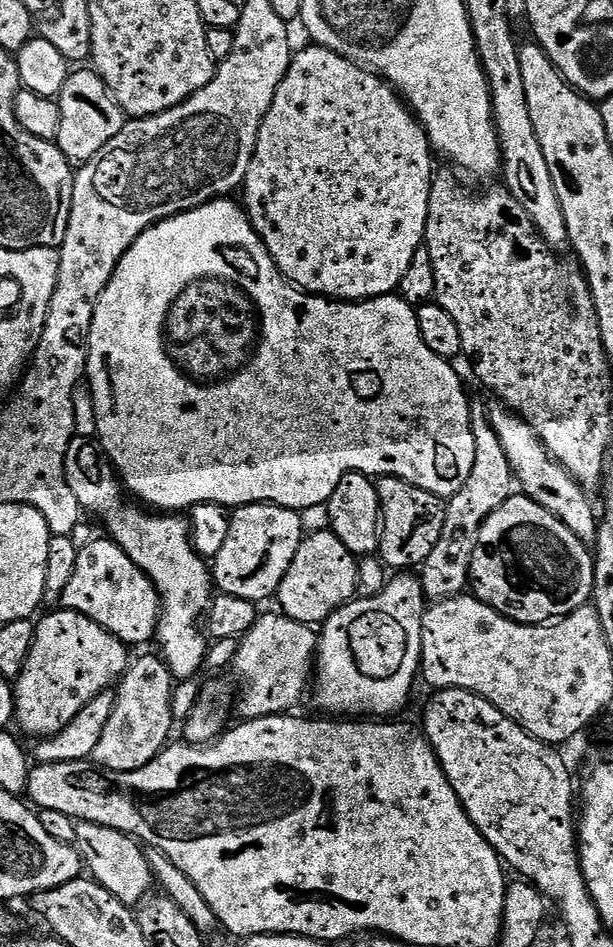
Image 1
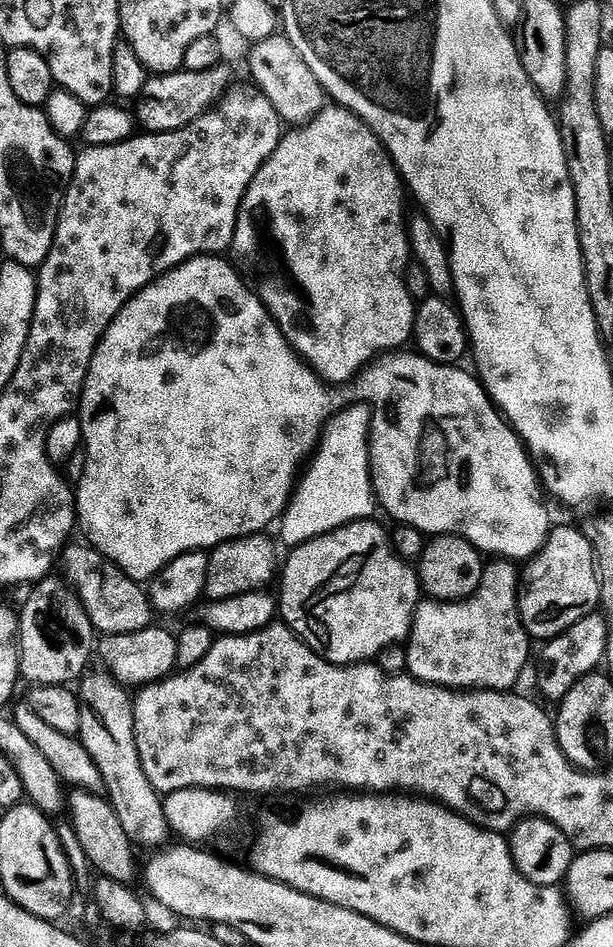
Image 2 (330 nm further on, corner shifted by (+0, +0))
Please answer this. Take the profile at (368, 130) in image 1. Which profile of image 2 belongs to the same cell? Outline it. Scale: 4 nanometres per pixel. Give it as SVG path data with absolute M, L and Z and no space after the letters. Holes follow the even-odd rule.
M326 106L307 124L296 126L292 132L283 137L280 145L270 154L270 158L258 170L258 174L250 182L243 202L240 203L240 213L236 219L236 233L232 239L231 251L242 263L248 264L242 268L247 283L254 286L254 291L264 304L264 309L276 321L280 332L287 338L289 344L310 365L321 381L332 384L344 384L347 380L357 379L365 366L377 359L381 354L400 350L404 344L413 339L412 327L416 321L417 301L412 299L404 281L410 263L410 245L408 243L408 225L404 216L404 196L406 188L402 177L388 155L380 137L372 131L369 124L364 123L359 116L349 112L347 108Z

